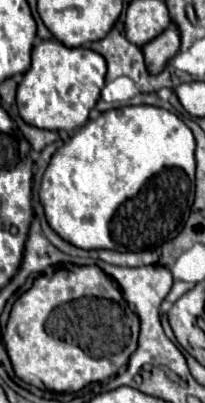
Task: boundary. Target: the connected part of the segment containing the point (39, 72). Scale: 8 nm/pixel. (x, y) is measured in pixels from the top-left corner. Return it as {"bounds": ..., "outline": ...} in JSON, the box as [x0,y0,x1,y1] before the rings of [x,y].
{"bounds":[16,39,106,131],"outline":[[[54,39],[38,41],[32,49],[32,67],[24,73],[24,79],[18,85],[18,93],[16,93],[18,113],[24,119],[24,123],[32,127],[48,129],[48,131],[60,131],[60,129],[72,131],[88,121],[88,113],[96,105],[100,91],[104,87],[104,75],[106,75],[106,61],[96,51],[86,49],[86,47],[68,49],[60,41],[54,41]]]}

